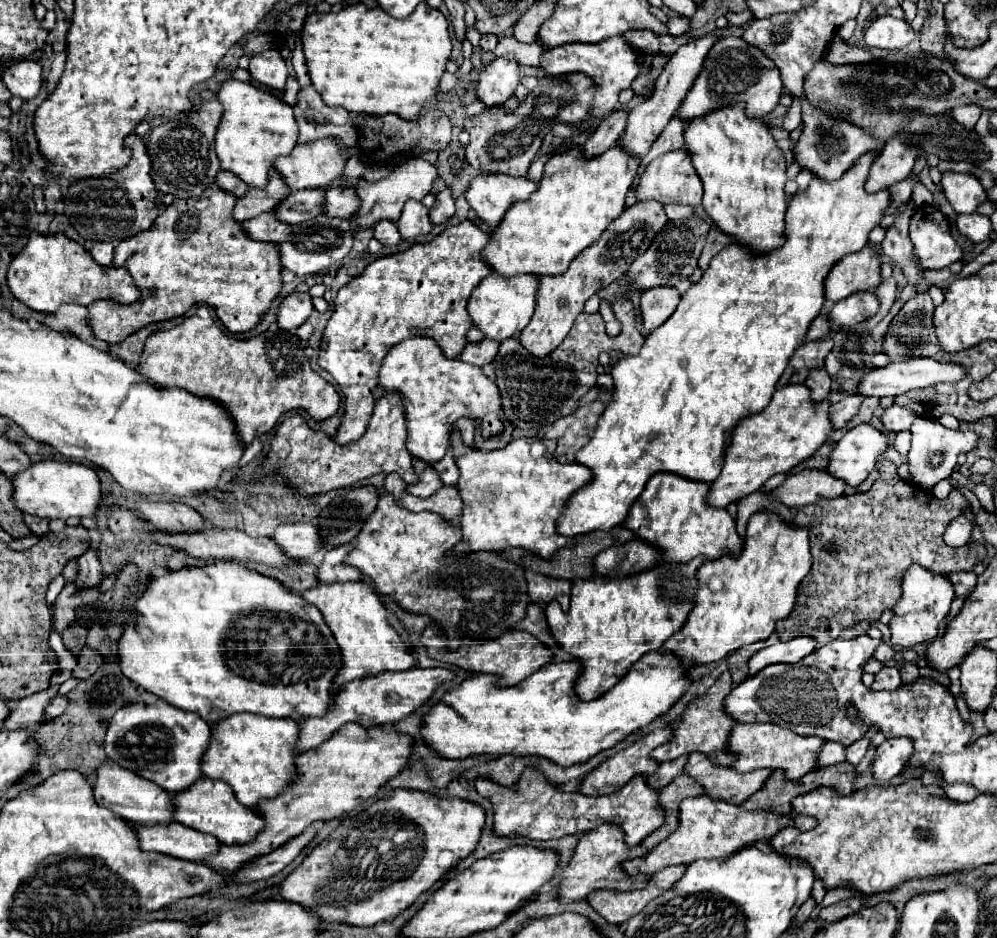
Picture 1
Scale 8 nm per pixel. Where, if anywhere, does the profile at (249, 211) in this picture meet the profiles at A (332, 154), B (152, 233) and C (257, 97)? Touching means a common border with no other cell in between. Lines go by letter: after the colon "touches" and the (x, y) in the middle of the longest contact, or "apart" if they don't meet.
A: touches (282, 179)
B: touches (232, 212)
C: touches (266, 182)

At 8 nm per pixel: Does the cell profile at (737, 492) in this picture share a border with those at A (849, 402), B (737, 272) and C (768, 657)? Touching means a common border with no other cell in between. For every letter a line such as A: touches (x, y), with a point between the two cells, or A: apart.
A: touches (829, 415)
B: touches (732, 430)
C: apart

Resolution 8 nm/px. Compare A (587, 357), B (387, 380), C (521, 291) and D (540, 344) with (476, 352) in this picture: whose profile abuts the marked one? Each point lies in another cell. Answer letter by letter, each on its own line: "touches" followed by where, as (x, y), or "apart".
A: touches (496, 352)
B: touches (469, 363)
C: touches (492, 340)
D: apart

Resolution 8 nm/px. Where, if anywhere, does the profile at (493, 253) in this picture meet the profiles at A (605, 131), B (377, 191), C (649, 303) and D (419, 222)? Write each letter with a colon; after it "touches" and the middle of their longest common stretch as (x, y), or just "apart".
A: touches (597, 155)
B: apart
C: apart
D: apart

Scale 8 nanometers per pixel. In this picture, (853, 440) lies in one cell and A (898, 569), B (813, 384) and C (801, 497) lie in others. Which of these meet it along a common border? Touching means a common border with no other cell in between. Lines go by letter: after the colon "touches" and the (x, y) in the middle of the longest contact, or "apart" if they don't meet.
A: touches (875, 460)
B: apart
C: touches (834, 476)

